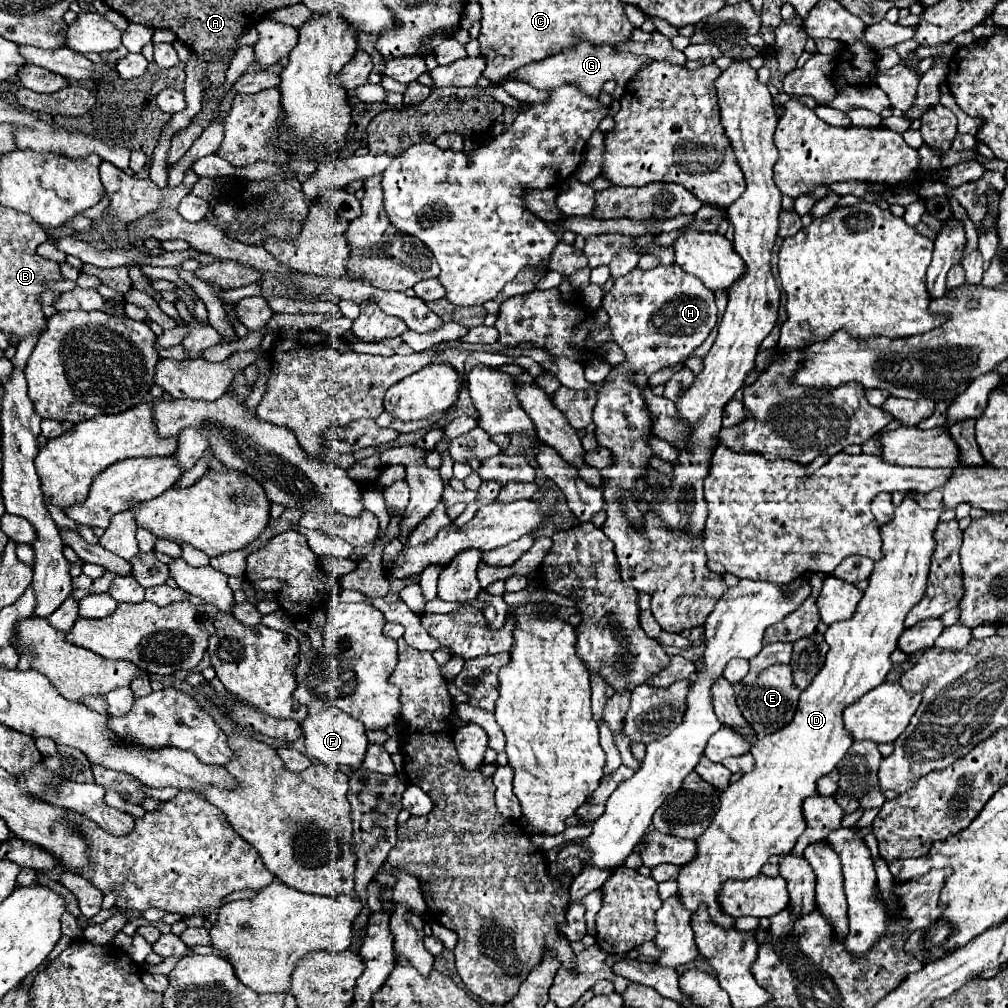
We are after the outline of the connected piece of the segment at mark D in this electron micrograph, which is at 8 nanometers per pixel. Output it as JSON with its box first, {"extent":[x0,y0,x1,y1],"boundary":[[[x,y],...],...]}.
{"extent":[676,493,942,929],"boundary":[[[906,493],[902,505],[896,509],[894,521],[880,529],[884,559],[876,561],[874,573],[868,579],[870,585],[860,599],[856,615],[850,621],[832,623],[826,629],[824,639],[830,645],[826,663],[814,681],[802,691],[792,723],[752,745],[750,753],[756,759],[756,767],[720,795],[720,811],[712,819],[712,825],[696,839],[698,855],[680,869],[676,881],[678,897],[686,909],[696,911],[706,903],[716,925],[722,925],[724,929],[732,927],[734,919],[722,913],[718,905],[720,885],[726,879],[760,875],[768,857],[790,853],[798,837],[804,833],[804,799],[818,797],[818,779],[836,769],[848,747],[854,743],[852,735],[844,729],[844,709],[884,683],[892,669],[890,655],[896,651],[904,631],[904,617],[924,597],[930,555],[936,547],[932,533],[940,513],[942,509],[922,509],[910,493]]]}

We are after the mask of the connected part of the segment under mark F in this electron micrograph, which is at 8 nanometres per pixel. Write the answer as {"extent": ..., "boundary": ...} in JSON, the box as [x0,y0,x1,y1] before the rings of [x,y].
{"extent":[302,709,368,769],"boundary":[[[326,709],[318,715],[308,715],[302,723],[302,731],[306,737],[306,755],[308,757],[314,757],[332,767],[348,765],[352,769],[358,769],[360,763],[364,761],[366,747],[368,747],[364,725],[360,725],[360,721],[348,717],[346,713],[340,713],[338,709]]]}

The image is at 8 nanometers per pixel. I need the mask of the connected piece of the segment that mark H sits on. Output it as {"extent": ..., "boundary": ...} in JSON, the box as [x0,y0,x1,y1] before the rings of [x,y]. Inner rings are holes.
{"extent":[602,263,718,381],"boundary":[[[676,263],[658,265],[648,271],[632,269],[614,281],[602,299],[602,309],[610,317],[614,343],[626,353],[626,363],[618,365],[605,381],[614,379],[616,373],[642,371],[652,375],[662,367],[676,365],[706,341],[718,319],[714,293],[702,281],[696,281],[696,277],[684,273]]]}

